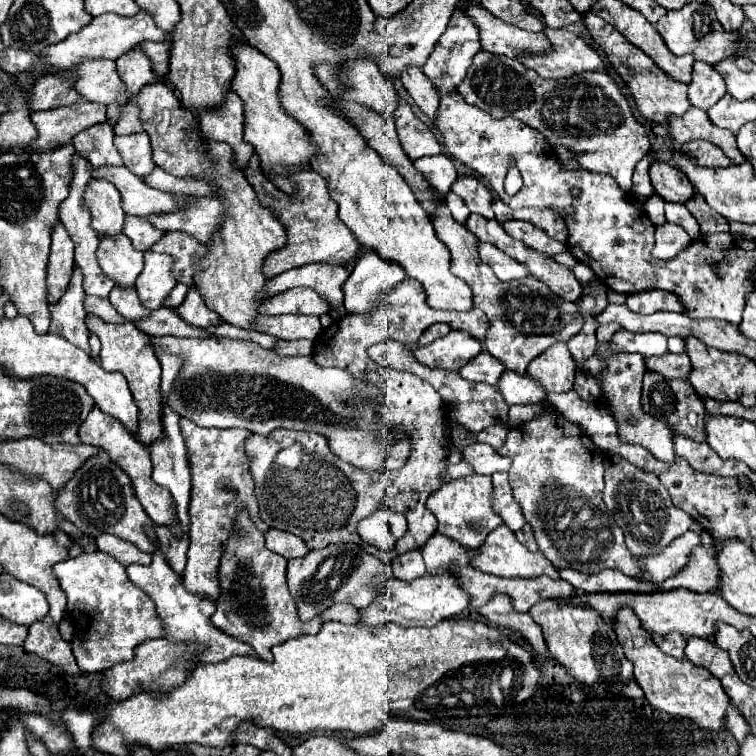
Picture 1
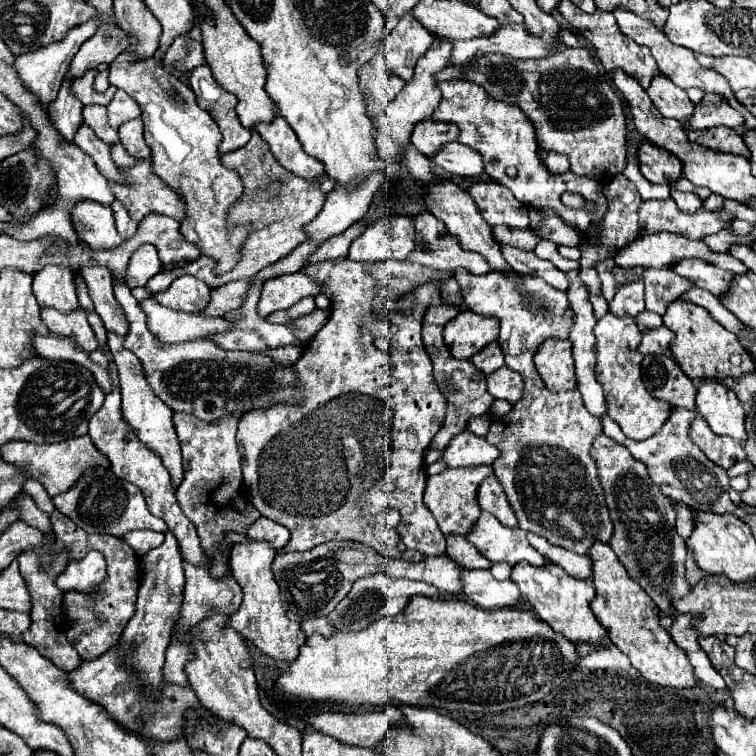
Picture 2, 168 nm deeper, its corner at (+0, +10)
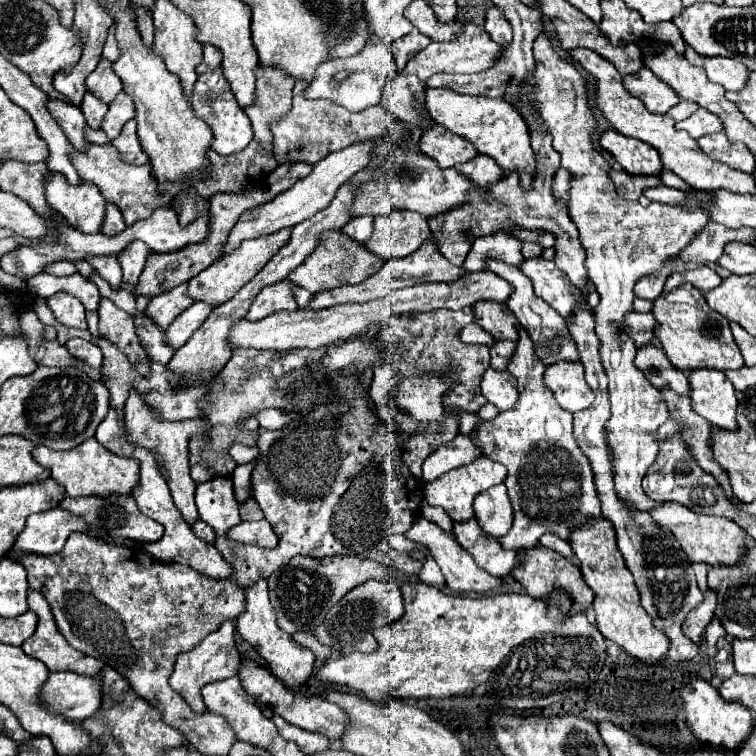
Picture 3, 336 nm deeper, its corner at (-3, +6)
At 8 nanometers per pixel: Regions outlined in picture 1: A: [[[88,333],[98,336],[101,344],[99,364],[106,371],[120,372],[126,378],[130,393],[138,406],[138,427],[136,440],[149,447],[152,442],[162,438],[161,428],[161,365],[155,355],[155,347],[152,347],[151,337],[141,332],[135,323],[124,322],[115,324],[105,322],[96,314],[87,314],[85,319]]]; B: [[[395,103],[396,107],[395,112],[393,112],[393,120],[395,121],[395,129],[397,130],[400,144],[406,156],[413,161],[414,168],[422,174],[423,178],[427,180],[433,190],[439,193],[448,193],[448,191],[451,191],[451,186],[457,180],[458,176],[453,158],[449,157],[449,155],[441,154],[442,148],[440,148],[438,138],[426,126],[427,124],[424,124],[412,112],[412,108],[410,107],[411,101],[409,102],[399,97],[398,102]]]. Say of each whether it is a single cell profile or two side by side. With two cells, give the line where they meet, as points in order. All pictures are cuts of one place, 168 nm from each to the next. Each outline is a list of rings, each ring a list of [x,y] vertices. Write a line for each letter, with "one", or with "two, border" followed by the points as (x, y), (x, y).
A: one
B: two, border (440, 154), (423, 155), (413, 161)

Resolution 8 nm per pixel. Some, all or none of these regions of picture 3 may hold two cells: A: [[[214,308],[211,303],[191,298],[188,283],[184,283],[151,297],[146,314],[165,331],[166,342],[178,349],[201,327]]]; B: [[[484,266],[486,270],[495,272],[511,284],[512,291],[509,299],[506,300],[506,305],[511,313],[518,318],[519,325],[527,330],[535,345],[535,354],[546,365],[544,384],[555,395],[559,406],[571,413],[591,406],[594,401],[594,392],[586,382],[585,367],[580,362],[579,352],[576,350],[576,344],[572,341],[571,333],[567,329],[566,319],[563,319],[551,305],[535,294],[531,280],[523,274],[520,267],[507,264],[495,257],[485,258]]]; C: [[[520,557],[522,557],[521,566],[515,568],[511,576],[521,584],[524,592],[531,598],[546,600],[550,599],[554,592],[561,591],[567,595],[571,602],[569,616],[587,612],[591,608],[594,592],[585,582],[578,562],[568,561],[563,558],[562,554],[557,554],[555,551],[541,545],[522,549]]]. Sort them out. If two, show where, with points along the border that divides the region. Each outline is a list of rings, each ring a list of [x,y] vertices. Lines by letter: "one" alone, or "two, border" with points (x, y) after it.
A: two, border (195, 301), (179, 315), (165, 330)
B: two, border (579, 361), (562, 359), (546, 366)
C: one

